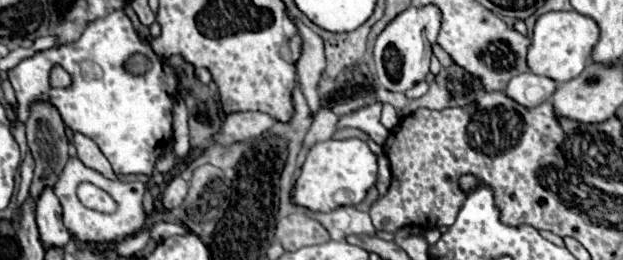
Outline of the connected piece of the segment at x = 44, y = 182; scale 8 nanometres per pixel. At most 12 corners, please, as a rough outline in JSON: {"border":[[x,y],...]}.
{"border":[[51,104],[31,106],[27,144],[35,160],[29,188],[39,200],[67,164],[67,136]]}

